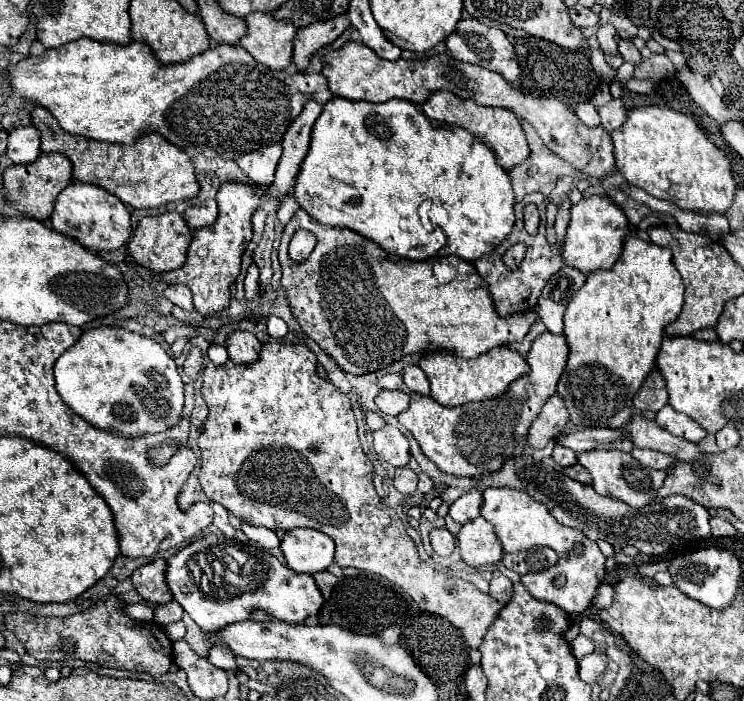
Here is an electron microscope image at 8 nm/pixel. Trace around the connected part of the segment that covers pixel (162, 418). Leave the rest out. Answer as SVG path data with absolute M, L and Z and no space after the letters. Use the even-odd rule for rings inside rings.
M118 326L86 330L54 364L62 402L92 426L124 438L160 434L184 416L184 382L172 356L152 338Z

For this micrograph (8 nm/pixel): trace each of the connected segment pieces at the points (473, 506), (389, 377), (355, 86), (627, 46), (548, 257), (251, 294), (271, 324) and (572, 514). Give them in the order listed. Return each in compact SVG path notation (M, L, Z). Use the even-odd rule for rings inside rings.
M470 490L466 494L462 494L452 506L450 506L450 516L454 522L458 524L466 524L474 518L480 516L480 502L482 502L482 494L478 490Z
M384 374L376 380L376 384L382 390L390 390L390 388L402 388L402 376L400 374Z
M346 42L338 52L324 58L322 74L328 80L330 92L348 100L386 102L392 98L402 98L414 104L424 104L424 100L432 92L448 90L454 92L458 98L470 98L482 106L502 106L512 110L516 116L524 116L554 154L558 154L584 174L602 178L614 170L614 144L610 134L602 126L588 128L558 98L526 96L518 88L508 84L500 74L480 68L476 64L454 60L450 54L438 54L426 60L400 58L396 62L390 62L376 56L376 52L370 50L366 44Z
M622 40L620 46L618 46L618 50L620 50L622 58L624 58L626 62L632 62L634 66L638 66L638 64L642 62L642 54L640 54L640 50L632 44L632 40Z
M539 192L534 194L528 194L522 202L518 202L514 206L514 212L516 212L516 226L514 230L510 232L510 236L500 244L496 246L492 252L484 254L482 258L478 258L474 262L478 274L488 282L488 290L492 294L492 300L496 304L496 310L502 314L502 316L510 316L510 314L518 314L518 312L528 312L536 306L538 302L538 296L542 294L542 288L546 286L546 282L550 280L552 274L556 274L562 266L564 266L564 258L562 258L562 248L558 244L550 244L548 238L546 238L546 206L545 196ZM526 204L535 204L540 212L541 222L540 228L538 228L538 234L536 236L530 236L526 230L524 230L524 220L522 220L522 210ZM516 242L524 242L528 246L528 252L526 252L526 258L522 260L522 264L518 266L518 270L506 270L506 266L502 264L502 256L506 252L506 248L510 248L512 244Z
M252 264L248 268L248 274L246 274L246 280L244 280L244 290L246 290L246 300L254 300L258 298L258 268Z
M268 316L268 334L272 338L280 339L288 333L288 327L286 322L278 316Z
M522 456L518 460L510 458L500 468L500 472L488 474L488 478L480 478L480 490L488 486L508 486L526 492L532 498L546 504L550 514L560 524L580 528L588 538L600 538L610 542L612 546L636 546L642 554L648 556L656 556L672 548L680 548L686 542L711 535L708 510L702 504L690 500L688 496L668 496L644 510L636 510L624 502L614 502L614 498L600 498L590 486L580 486L580 482L568 480L562 472L546 470L540 462L534 462L530 456Z

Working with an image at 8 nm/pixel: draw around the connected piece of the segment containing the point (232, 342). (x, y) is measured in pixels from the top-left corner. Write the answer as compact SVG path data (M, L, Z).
M234 330L226 338L226 350L230 354L230 360L236 364L250 364L258 358L262 348L262 342L252 334L244 330Z

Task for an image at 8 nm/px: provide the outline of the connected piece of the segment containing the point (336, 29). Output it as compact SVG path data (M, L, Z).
M340 14L328 22L316 22L312 26L306 26L304 30L298 30L294 36L294 56L292 56L296 66L304 70L308 66L310 56L318 48L334 42L348 26L350 26L348 14Z

